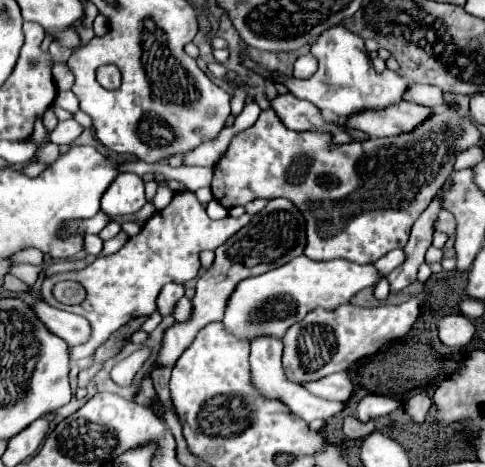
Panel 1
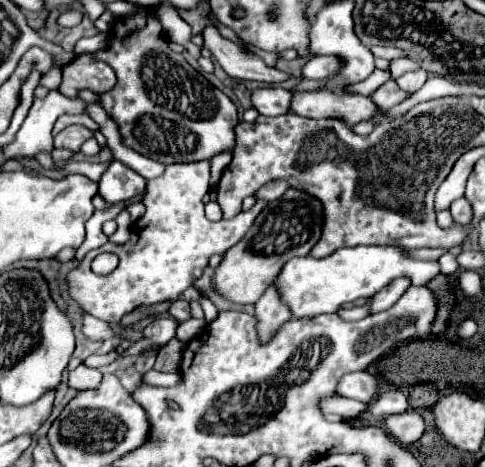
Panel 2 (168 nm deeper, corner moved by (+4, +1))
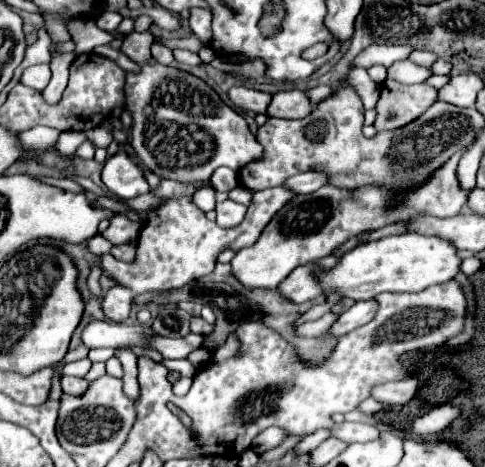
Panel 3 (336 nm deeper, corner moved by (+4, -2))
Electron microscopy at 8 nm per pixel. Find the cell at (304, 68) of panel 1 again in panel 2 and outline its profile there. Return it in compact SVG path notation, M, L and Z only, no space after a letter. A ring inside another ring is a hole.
M322 55L322 57L310 57L306 65L302 67L302 75L306 79L326 79L334 75L340 69L340 59L332 55Z

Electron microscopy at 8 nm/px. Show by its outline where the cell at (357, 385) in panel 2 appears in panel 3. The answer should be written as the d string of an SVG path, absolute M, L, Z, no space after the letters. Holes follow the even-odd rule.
M408 378L408 380L376 386L372 396L388 406L408 406L416 398L416 392L418 392L418 380Z

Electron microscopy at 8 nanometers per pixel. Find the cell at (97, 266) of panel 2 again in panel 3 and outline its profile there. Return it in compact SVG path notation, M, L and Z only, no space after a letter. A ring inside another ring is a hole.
M120 244L120 246L114 246L112 248L112 254L118 258L118 260L124 260L124 262L134 262L136 258L136 248L132 244Z

